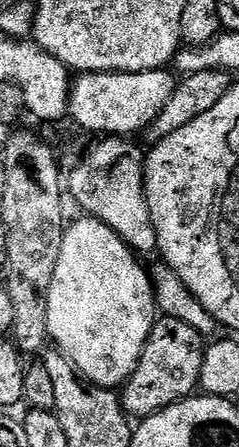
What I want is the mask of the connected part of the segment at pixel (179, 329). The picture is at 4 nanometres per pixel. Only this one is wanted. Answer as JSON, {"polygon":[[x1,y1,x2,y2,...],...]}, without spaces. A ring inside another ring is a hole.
{"polygon":[[159,318,150,330,140,361,120,391,122,407,131,417,145,417,193,396,204,365,204,337,179,319]]}

